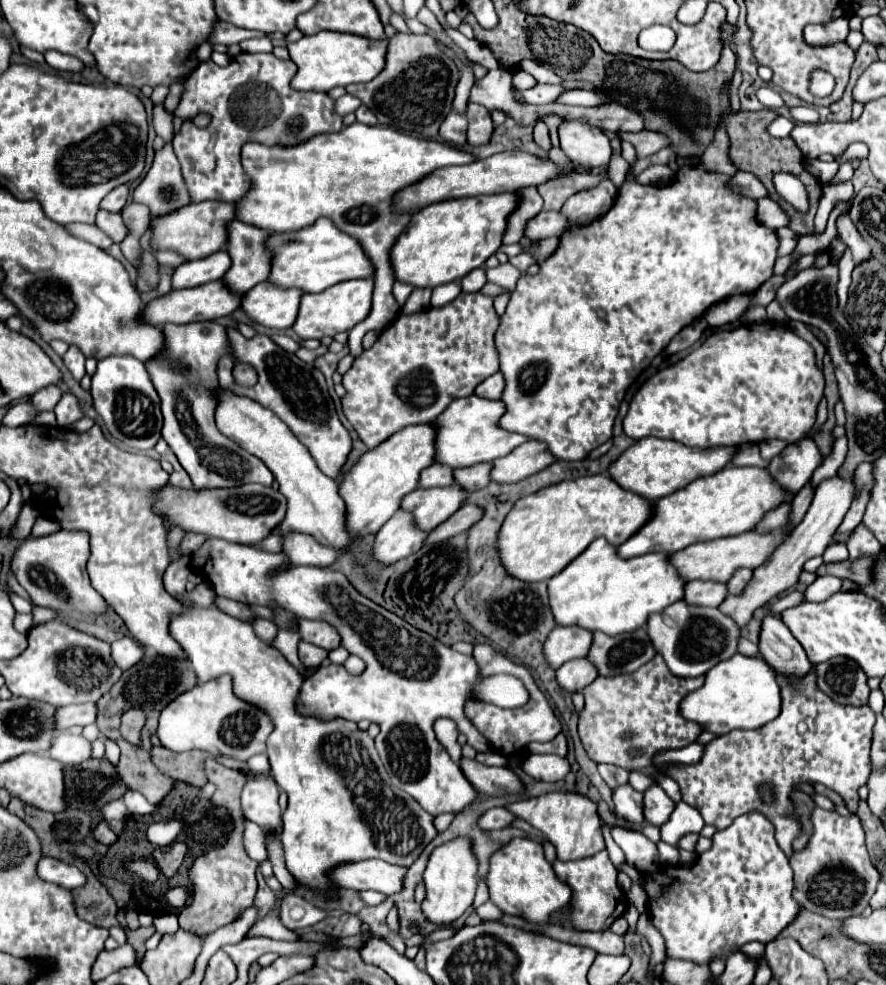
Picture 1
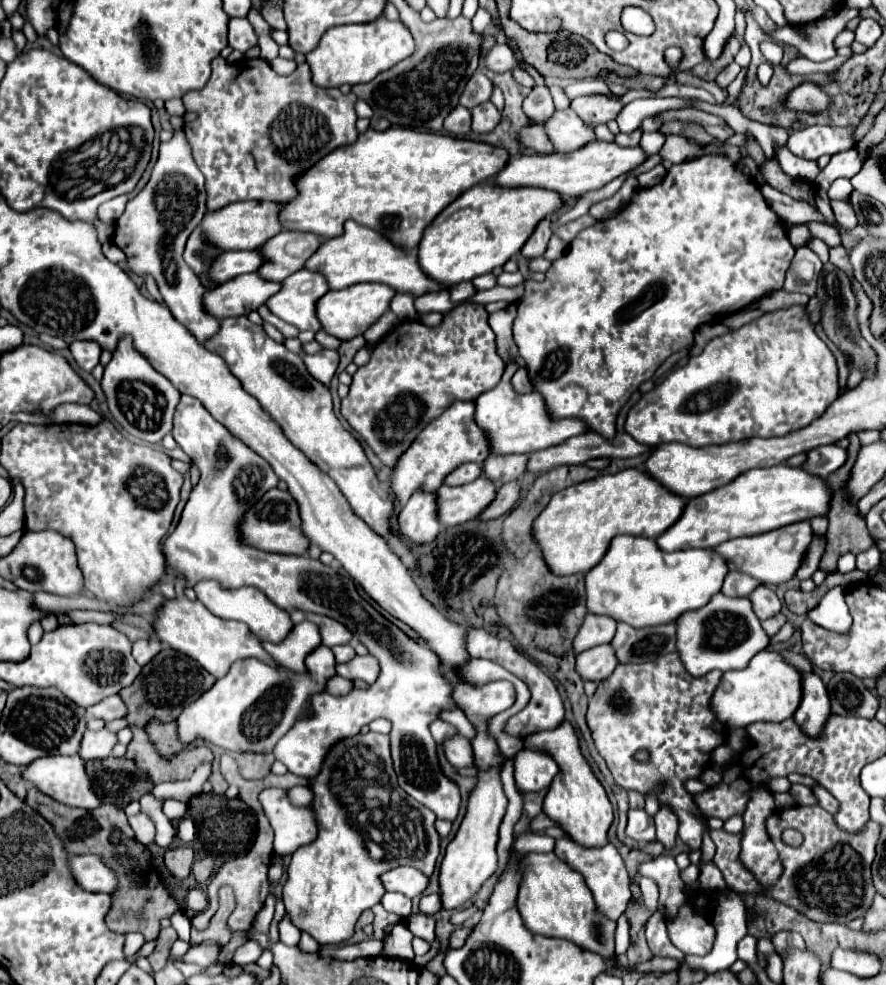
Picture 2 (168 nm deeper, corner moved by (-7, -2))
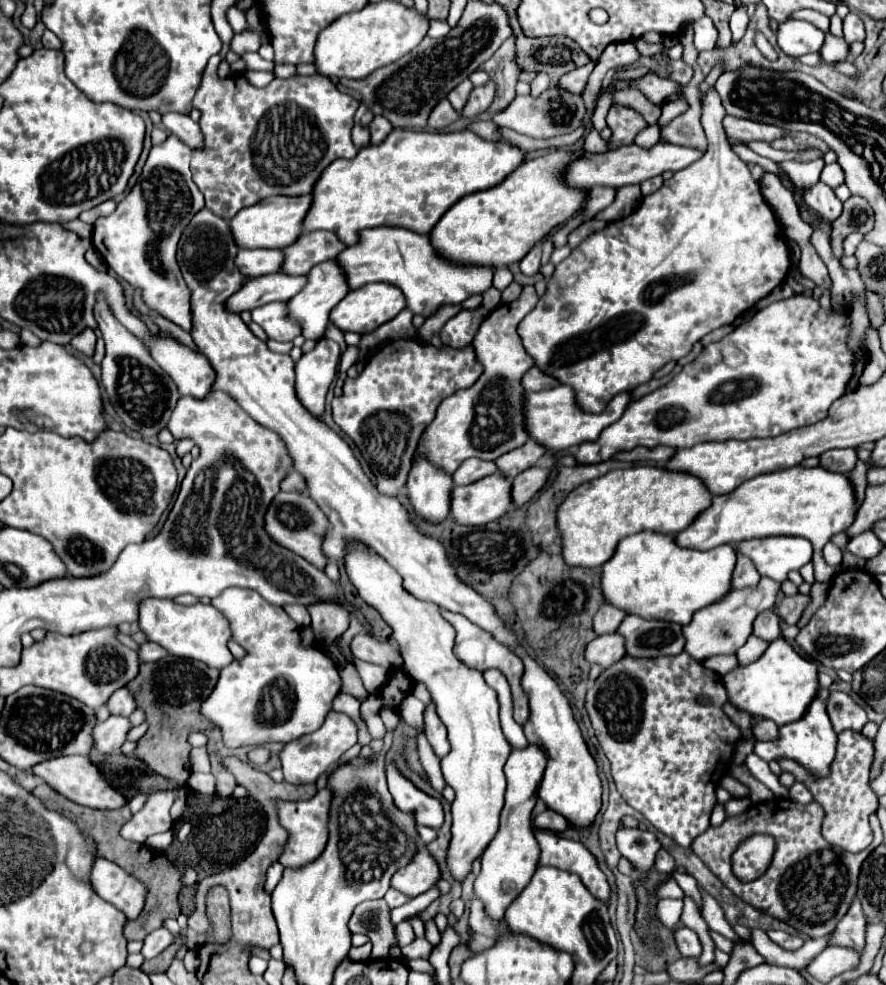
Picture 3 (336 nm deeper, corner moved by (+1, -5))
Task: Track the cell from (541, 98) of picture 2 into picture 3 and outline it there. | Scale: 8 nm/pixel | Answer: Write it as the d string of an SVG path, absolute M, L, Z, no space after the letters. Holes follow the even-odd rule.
M538 74L536 80L532 82L532 96L538 98L538 96L548 88L548 86L550 86L550 78L548 78L546 74Z

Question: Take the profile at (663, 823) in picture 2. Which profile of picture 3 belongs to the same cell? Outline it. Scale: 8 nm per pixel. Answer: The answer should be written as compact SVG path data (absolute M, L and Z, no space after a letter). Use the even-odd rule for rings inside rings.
M660 848L660 852L658 852L658 856L656 856L656 870L658 872L664 872L664 874L672 874L672 870L674 870L674 858L668 854L668 850L664 850L664 848Z

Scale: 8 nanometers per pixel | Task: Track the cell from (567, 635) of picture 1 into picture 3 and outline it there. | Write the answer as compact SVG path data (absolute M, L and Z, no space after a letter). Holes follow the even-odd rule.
M602 604L600 610L598 610L596 616L594 616L594 632L596 632L598 636L616 632L616 628L618 628L620 622L624 620L624 616L626 616L626 614L624 614L622 610L616 610L614 606Z

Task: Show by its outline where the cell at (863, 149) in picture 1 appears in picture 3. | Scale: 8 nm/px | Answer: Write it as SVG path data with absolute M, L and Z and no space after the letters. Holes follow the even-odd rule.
M838 162L826 164L824 170L822 170L822 176L820 176L820 182L824 182L824 184L830 186L830 188L836 188L836 186L844 184L844 172L842 172L842 166L838 166Z

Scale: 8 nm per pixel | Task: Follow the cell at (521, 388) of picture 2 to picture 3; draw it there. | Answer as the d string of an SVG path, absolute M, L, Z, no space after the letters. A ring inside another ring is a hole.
M530 368L522 378L520 378L520 384L524 388L524 392L532 392L532 390L546 390L546 388L554 388L554 384L558 386L558 382L554 378L548 378L544 376L544 372Z

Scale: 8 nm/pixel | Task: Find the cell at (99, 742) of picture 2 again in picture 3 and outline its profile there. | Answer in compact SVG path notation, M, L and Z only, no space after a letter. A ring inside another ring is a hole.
M110 716L108 720L100 722L94 732L94 750L100 754L116 754L126 738L126 732L130 730L130 722L120 716Z

